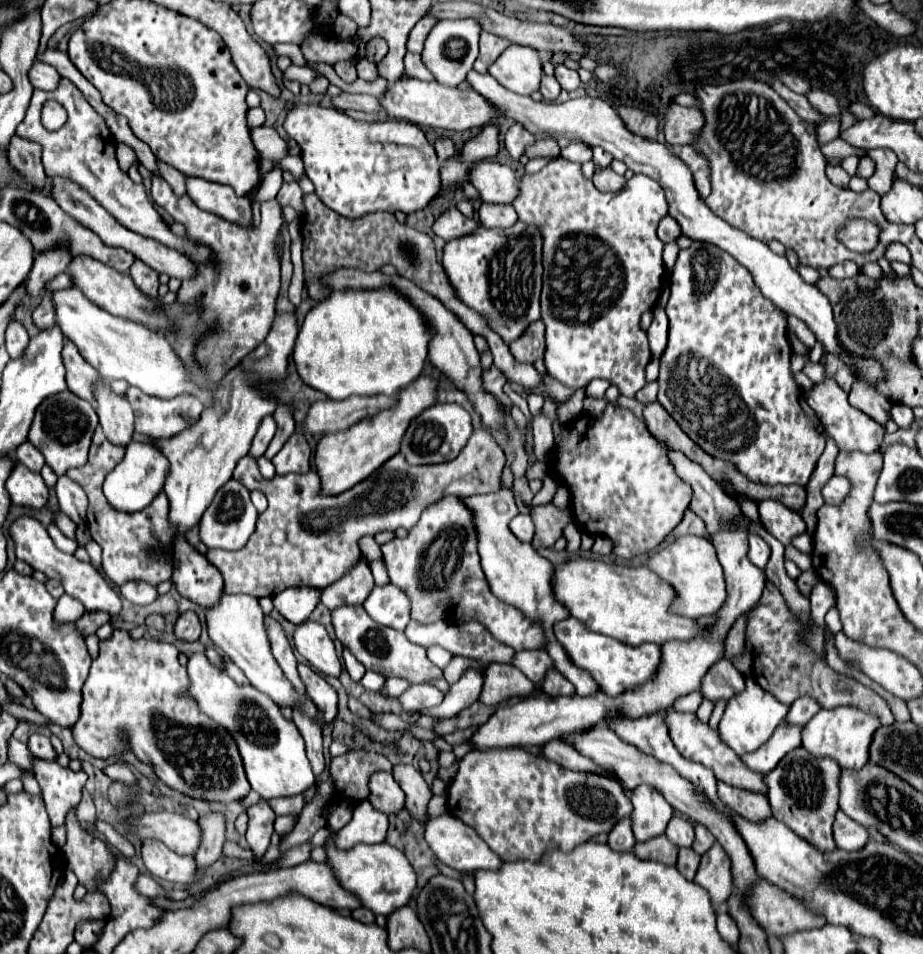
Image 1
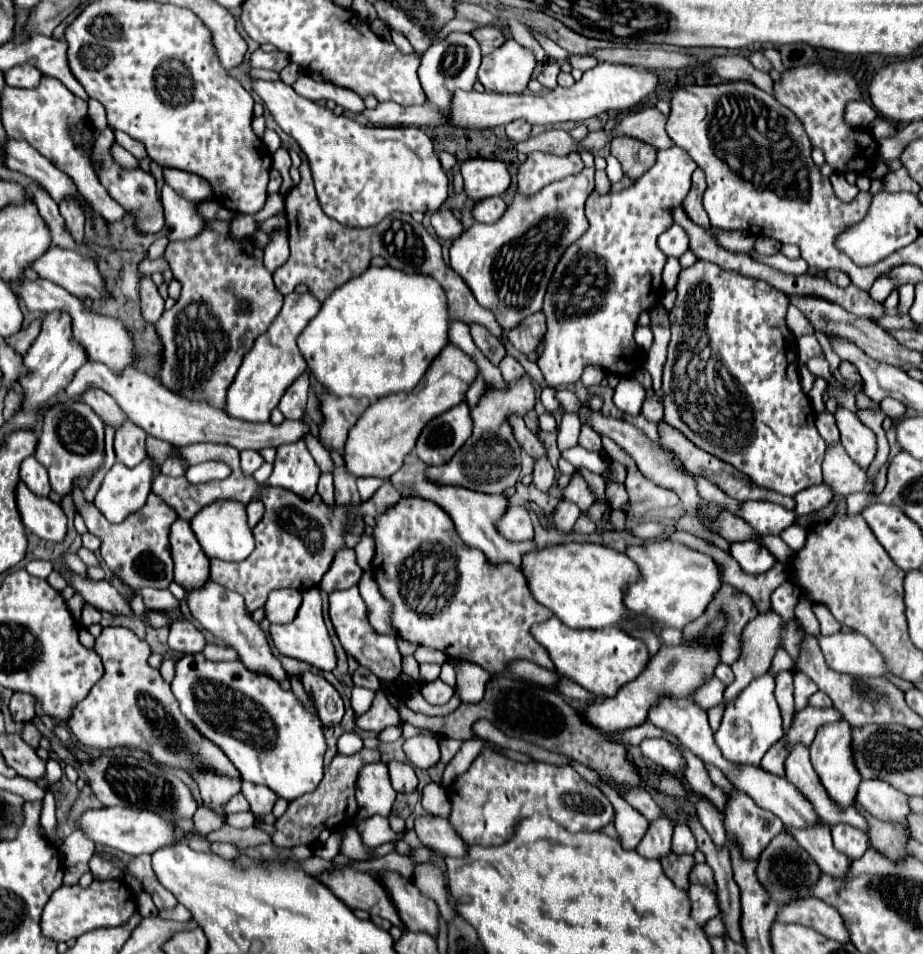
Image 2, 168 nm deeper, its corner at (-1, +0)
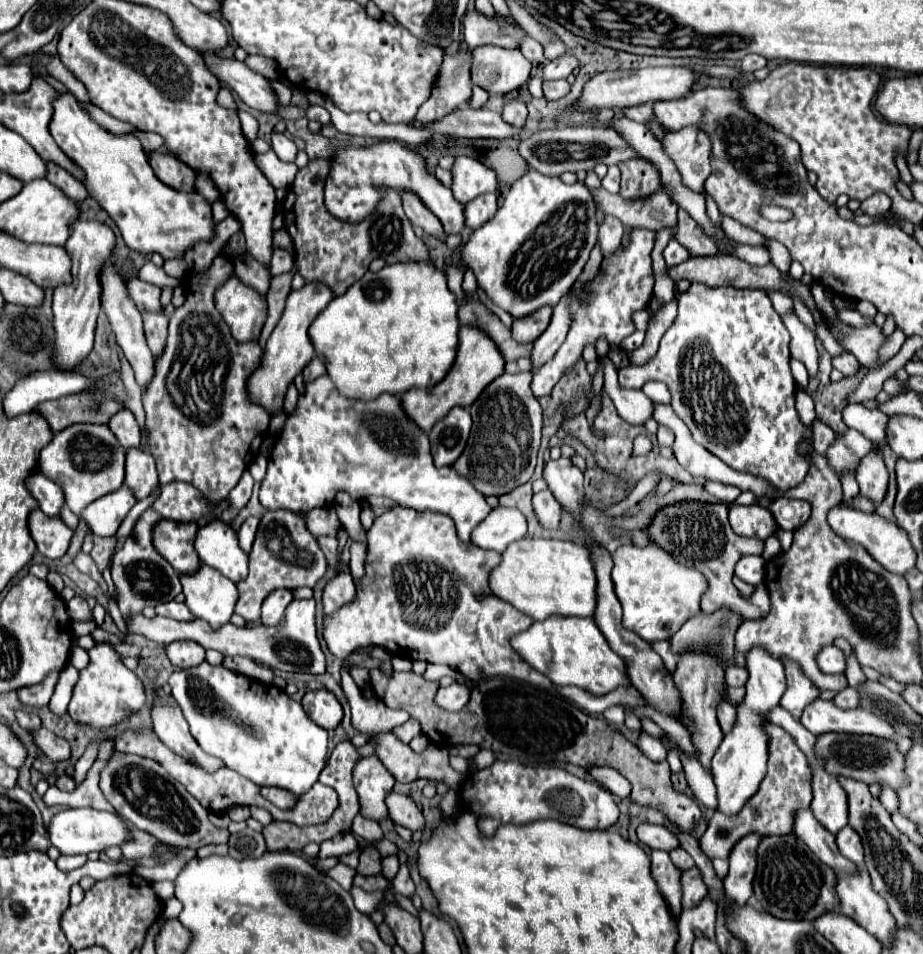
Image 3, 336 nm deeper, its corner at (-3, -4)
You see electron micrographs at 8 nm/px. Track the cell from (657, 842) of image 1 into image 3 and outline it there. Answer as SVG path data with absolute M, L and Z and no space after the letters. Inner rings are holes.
M697 867L681 871L681 887L683 887L683 899L681 899L683 907L693 907L695 903L707 897L707 887Z

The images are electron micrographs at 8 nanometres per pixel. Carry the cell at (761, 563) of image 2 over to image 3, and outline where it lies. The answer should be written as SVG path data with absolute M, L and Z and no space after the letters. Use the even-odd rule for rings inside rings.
M745 555L737 563L737 577L749 585L759 585L765 581L767 561L761 555Z

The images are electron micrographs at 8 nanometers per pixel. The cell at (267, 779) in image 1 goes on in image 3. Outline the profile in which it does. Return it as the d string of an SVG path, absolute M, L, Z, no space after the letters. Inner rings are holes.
M207 661L189 669L177 669L169 677L169 685L199 747L221 759L229 769L251 779L259 787L279 787L293 795L307 793L319 779L319 773L327 763L327 731L315 725L301 703L291 699L277 685L265 685L225 667L209 665Z

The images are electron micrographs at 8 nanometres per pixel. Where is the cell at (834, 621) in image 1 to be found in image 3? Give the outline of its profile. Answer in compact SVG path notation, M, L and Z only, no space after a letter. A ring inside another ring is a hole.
M852 651L851 655L847 658L846 677L848 685L851 687L857 687L857 685L865 681L865 675L855 657L854 651Z

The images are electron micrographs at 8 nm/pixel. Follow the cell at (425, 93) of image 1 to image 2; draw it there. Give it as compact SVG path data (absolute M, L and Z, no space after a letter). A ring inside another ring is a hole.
M599 61L593 69L585 71L583 77L569 89L555 87L553 91L545 91L545 95L501 95L501 93L477 93L477 91L455 91L453 107L449 111L451 125L465 129L489 129L497 125L507 125L515 119L527 119L529 123L547 125L561 121L585 121L597 117L605 111L619 111L637 105L649 93L657 89L659 77L657 73L641 67L615 65Z

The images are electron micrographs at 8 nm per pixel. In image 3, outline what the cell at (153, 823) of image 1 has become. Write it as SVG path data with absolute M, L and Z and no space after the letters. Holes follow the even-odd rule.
M65 809L57 813L47 827L51 843L61 851L61 855L79 855L79 853L91 853L91 851L105 851L107 847L121 847L123 843L133 841L133 835L125 821L109 811L97 811L97 809Z

